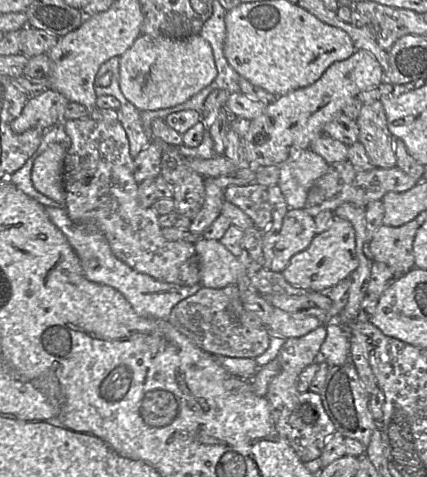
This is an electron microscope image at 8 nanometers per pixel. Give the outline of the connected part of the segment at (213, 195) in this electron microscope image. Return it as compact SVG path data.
M205 178L205 201L199 213L191 220L189 231L199 235L221 214L221 207L224 201L223 190L217 186L212 178Z

